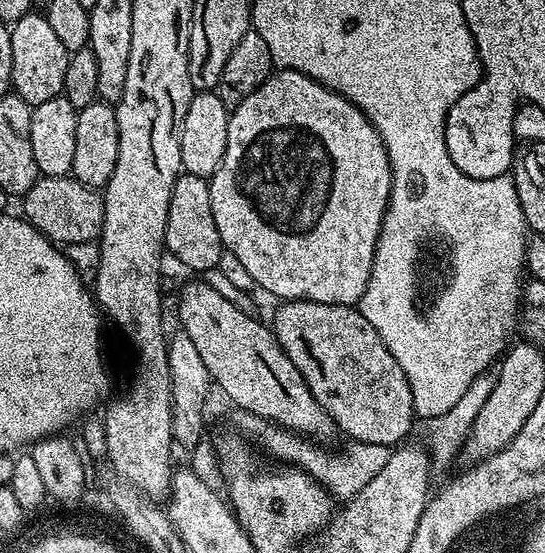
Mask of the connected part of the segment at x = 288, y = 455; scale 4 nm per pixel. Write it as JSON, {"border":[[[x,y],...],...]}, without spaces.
{"border":[[[234,408],[232,412],[231,421],[237,430],[255,437],[273,458],[283,462],[280,464],[291,466],[303,471],[309,478],[316,479],[327,490],[328,495],[339,501],[349,500],[358,491],[365,489],[365,485],[369,485],[369,481],[373,481],[373,477],[381,473],[381,468],[384,467],[385,461],[389,461],[392,453],[392,448],[385,445],[369,445],[354,441],[348,442],[348,447],[344,451],[322,451],[319,448],[322,446],[318,442],[298,432],[287,431],[247,410]]]}

